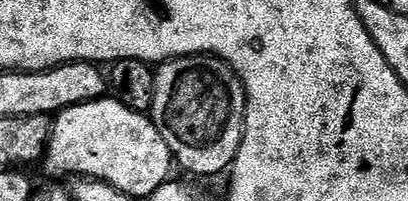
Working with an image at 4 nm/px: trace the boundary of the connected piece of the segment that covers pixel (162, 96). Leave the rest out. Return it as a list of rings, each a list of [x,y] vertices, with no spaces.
[[[182,56],[180,60],[170,60],[162,63],[156,69],[157,85],[155,86],[155,102],[153,103],[153,111],[151,119],[153,125],[157,127],[157,132],[163,134],[163,142],[167,142],[167,146],[171,150],[174,161],[178,165],[181,164],[189,172],[194,172],[197,176],[217,176],[221,171],[228,169],[234,158],[237,156],[237,151],[241,145],[243,138],[243,130],[245,129],[245,88],[241,85],[241,80],[233,73],[232,68],[225,63],[224,60],[219,60],[215,56]]]

